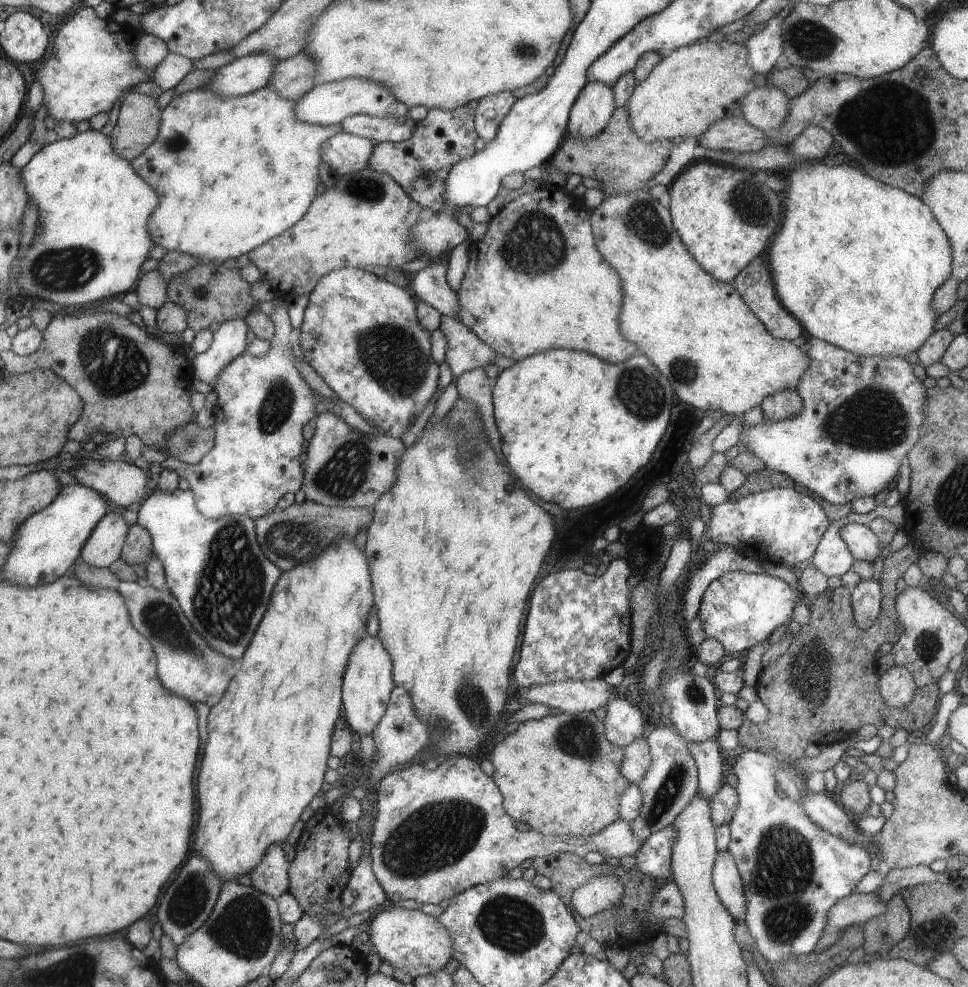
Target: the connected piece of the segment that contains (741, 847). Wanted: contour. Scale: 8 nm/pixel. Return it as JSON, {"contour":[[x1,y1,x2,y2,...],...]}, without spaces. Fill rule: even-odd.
{"contour":[[744,749,737,756,731,771,738,776,738,807,729,823,730,843,727,849,736,862,744,888,744,924,754,938,758,953,774,966,782,964,784,960,798,960,813,952,823,932,829,928,830,908,838,900,855,892,856,884,870,872,871,865,870,852,866,852,862,846,850,844,840,836,834,836,821,828,798,802,779,796,774,778,777,765,782,765,780,760,757,750]]}

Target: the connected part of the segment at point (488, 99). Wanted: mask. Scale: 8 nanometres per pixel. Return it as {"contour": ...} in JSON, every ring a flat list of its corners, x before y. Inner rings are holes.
{"contour":[[509,91,498,92,484,96,475,109,476,128,485,142,496,138,502,120,510,112,516,98]]}

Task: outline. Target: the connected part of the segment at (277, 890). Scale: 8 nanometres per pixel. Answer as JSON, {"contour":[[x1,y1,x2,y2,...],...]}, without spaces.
{"contour":[[270,844,261,864,248,872,252,878,252,888,277,900,289,891,289,867,290,862,286,860,281,844]]}

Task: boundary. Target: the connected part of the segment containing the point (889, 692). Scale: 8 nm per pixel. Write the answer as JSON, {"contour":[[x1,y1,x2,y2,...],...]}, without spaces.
{"contour":[[893,666,882,674,881,696,890,708,907,707,917,688,912,674,902,666]]}

